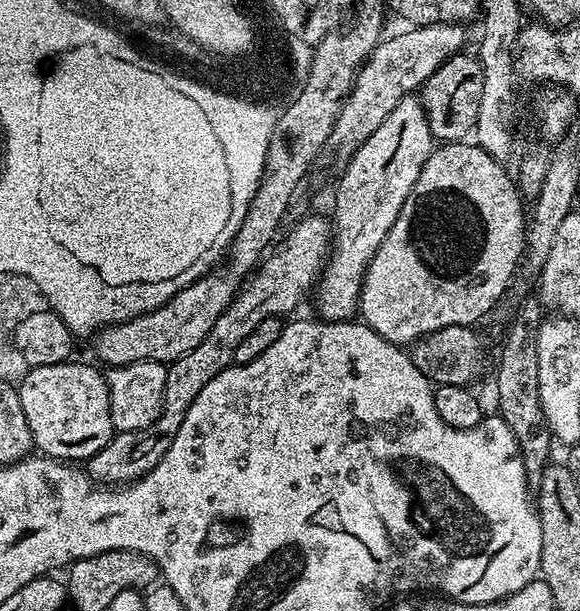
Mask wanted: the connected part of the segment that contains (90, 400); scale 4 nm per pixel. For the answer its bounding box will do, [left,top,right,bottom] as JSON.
[17,363,113,462]

